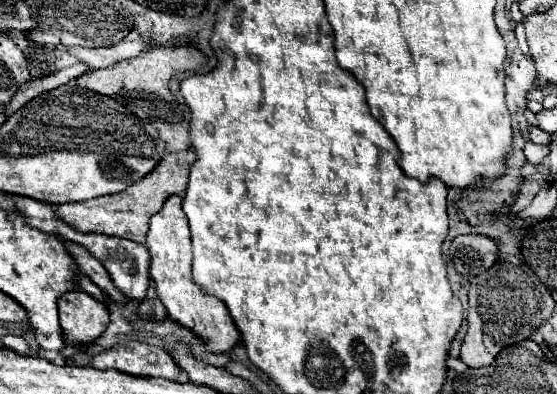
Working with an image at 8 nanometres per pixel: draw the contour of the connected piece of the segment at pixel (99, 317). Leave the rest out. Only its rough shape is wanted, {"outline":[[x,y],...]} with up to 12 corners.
{"outline":[[66,291],[58,311],[68,345],[92,343],[110,321],[106,305]]}

